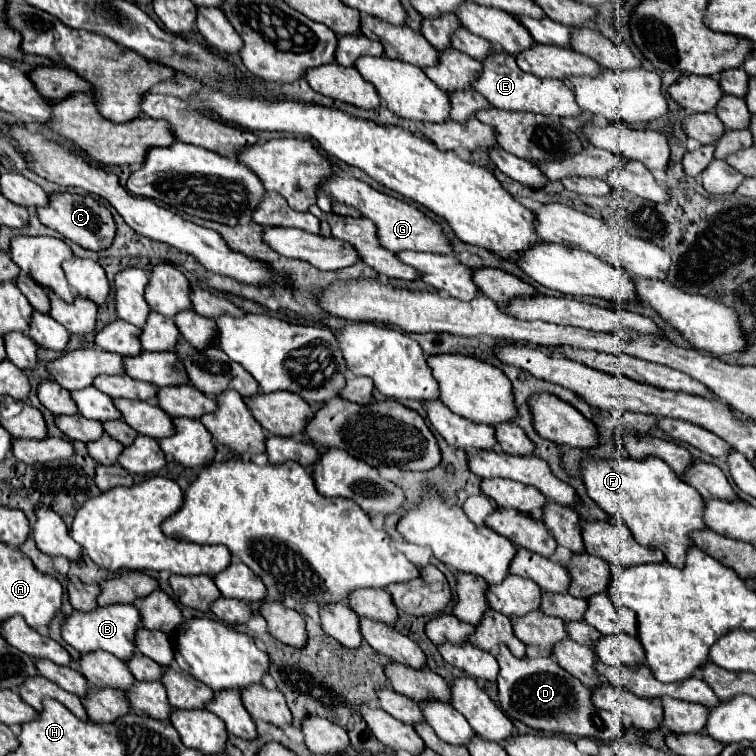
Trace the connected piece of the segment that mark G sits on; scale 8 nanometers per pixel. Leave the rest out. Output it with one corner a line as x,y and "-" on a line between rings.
333,172
319,188
317,188
317,206
325,212
331,212
333,204
345,204
361,212
361,216
369,218
377,226
377,238
379,244
391,252
401,250
419,250
419,252
437,252
437,254
449,254
451,246
449,240
443,236
439,226
429,220
421,210
417,210
413,204
407,204
405,200
393,198
389,194
373,190
369,184
357,180
357,178
345,178
337,172

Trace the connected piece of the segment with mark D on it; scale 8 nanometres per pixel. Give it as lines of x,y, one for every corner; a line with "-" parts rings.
499,646
495,654
501,672
499,684
499,706
509,716
515,718
537,732
567,734
567,736
587,736
597,742
613,742
623,736
621,718
609,710
599,710
591,702
591,690
583,686
575,676
565,672
553,656
547,658
513,658
513,654

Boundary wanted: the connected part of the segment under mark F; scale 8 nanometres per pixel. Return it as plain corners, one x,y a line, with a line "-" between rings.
589,460
583,462
581,478
587,486
587,494
599,508
619,518
639,544
661,550
665,560
675,568
685,566
687,550
691,548
689,532
705,528
705,520
701,520
705,498
695,488
689,488
663,460

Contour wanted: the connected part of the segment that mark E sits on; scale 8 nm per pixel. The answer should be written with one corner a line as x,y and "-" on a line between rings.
493,52
491,56
487,56
483,60
483,72
481,76
473,82
473,88
483,94
491,106
499,108
499,110
509,110
509,112
533,112
533,114
543,114
543,116
581,116
583,110
581,106
575,102
573,90
561,82
561,80
541,80
535,78
527,72
521,72
521,68
517,68
515,58
509,56
507,52

